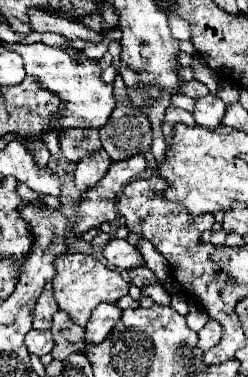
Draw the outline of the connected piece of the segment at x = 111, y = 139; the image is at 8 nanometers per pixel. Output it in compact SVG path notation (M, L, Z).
M115 77L115 99L117 107L109 121L99 129L103 149L113 161L123 161L151 149L151 125L149 119L131 103L127 87L121 77Z

